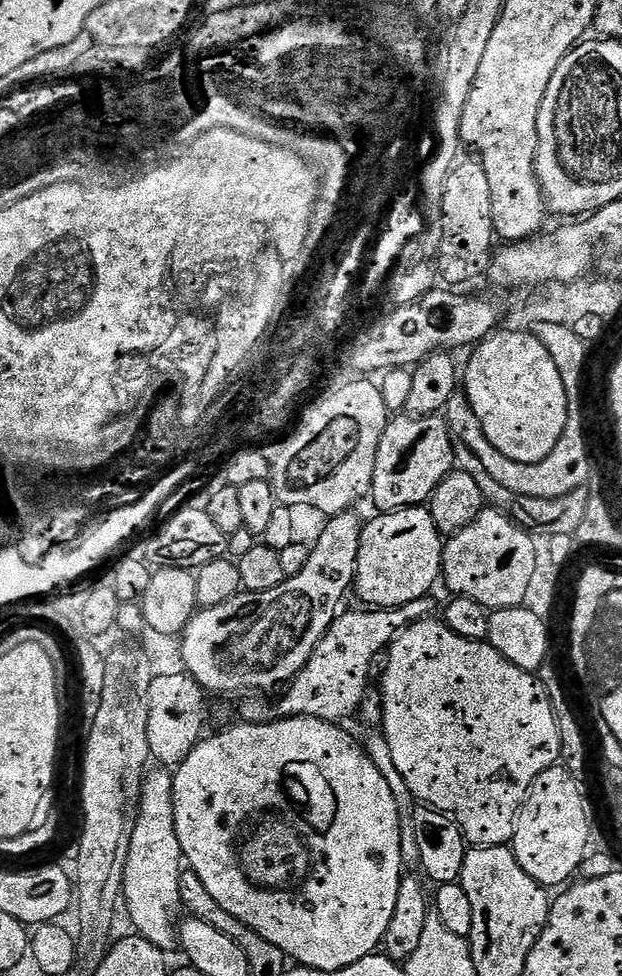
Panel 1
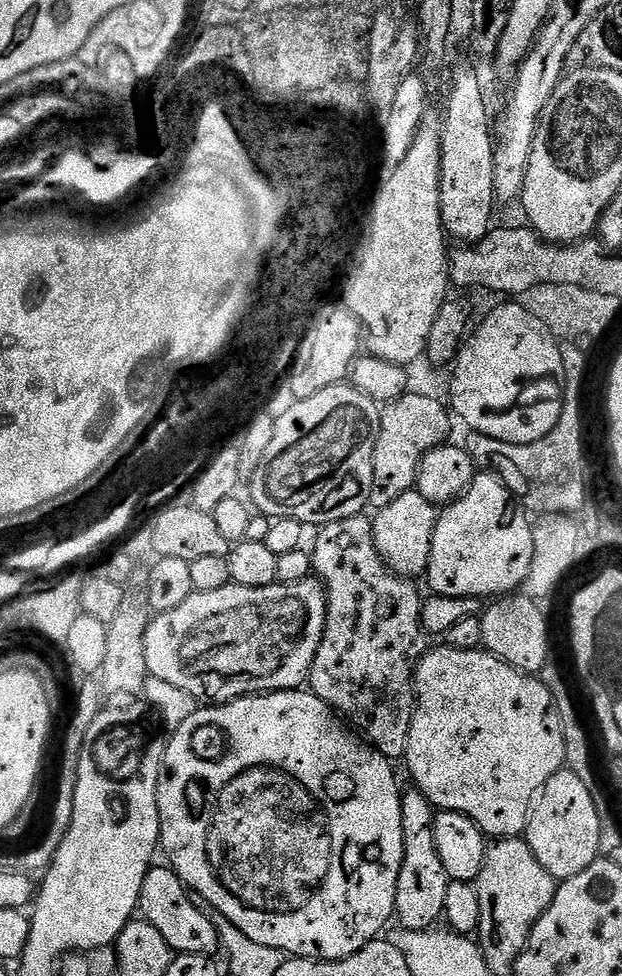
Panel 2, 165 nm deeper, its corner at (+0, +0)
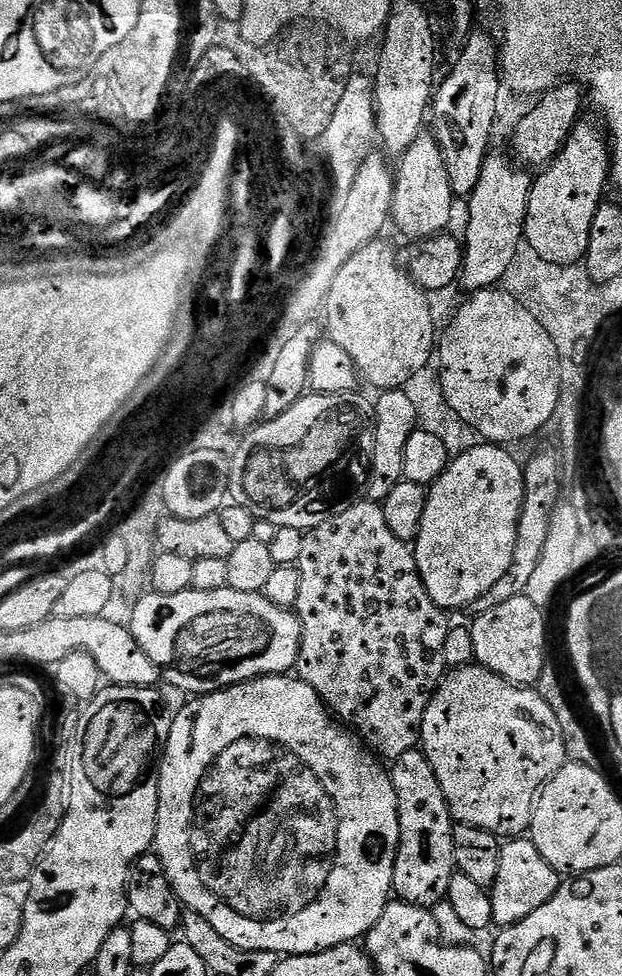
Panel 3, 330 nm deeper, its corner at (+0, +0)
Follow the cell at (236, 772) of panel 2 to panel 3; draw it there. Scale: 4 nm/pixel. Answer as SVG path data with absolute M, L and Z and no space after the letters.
M292 674L260 676L244 684L233 684L230 688L189 699L185 708L172 717L170 738L159 761L160 801L154 855L162 862L164 877L176 891L181 905L189 912L202 914L202 918L206 918L206 922L210 922L230 946L244 952L270 950L284 958L305 956L359 941L359 936L360 939L367 937L374 922L382 918L382 910L386 910L393 895L394 862L400 841L398 798L394 794L392 777L364 741L334 719L320 695L307 682Z

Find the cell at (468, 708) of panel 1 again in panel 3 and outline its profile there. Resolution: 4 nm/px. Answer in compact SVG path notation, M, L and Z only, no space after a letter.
M479 666L449 671L441 680L440 685L436 688L436 693L430 698L430 706L426 706L419 747L426 754L430 766L434 766L434 774L438 777L438 786L442 786L442 794L446 794L446 802L452 811L453 821L481 828L501 838L520 838L531 829L532 811L536 809L536 797L539 796L540 789L548 779L554 774L558 774L558 770L562 770L565 764L569 763L562 726L558 726L558 714L554 714L554 710L550 710L550 706L539 696L535 687L511 684L509 680L503 680L498 674Z

